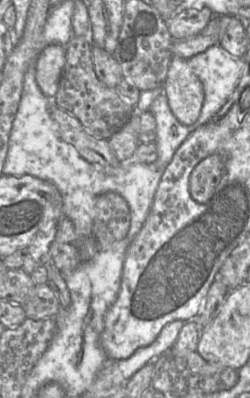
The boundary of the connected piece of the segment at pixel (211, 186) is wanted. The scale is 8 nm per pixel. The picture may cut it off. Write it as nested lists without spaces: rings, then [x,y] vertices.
[[[212,154],[200,161],[191,172],[189,192],[198,203],[207,202],[213,195],[223,175],[223,161],[218,154]]]

